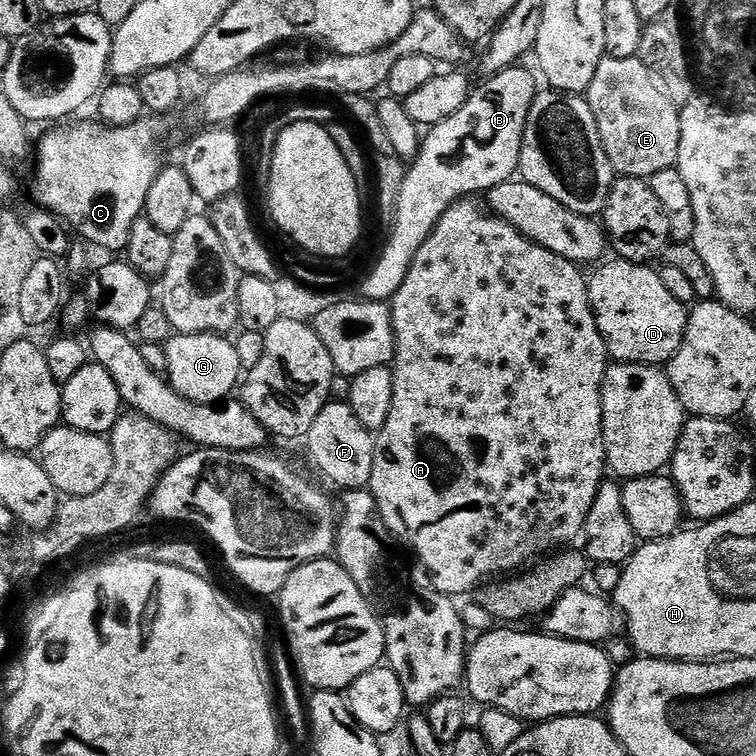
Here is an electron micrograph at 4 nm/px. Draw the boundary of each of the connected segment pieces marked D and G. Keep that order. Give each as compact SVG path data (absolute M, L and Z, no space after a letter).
M619 258L603 264L588 280L588 297L609 357L621 364L667 365L682 346L689 309L666 290L655 267Z
M185 332L173 335L164 345L168 363L166 379L174 390L178 390L178 394L182 394L182 398L190 398L190 402L199 404L219 404L237 391L242 380L242 369L235 343L228 339L227 335L215 332Z

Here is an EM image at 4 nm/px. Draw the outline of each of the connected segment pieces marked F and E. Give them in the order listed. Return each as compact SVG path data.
M330 402L314 418L314 426L310 426L306 437L308 452L312 455L312 460L316 463L316 468L332 484L337 484L340 490L364 490L371 485L372 475L374 474L374 450L376 441L373 433L369 432L362 422L358 422L358 417L354 415L354 410L347 402Z
M608 56L601 60L598 74L594 74L594 82L590 82L588 87L586 99L598 122L598 134L602 134L606 158L610 158L610 166L616 171L617 177L633 176L648 180L658 174L658 170L666 170L675 165L680 141L680 108L665 94L659 80L639 58Z

